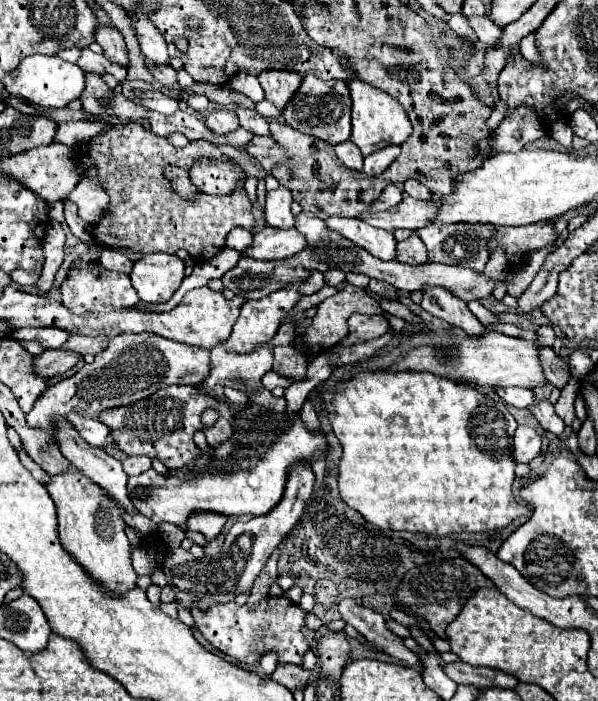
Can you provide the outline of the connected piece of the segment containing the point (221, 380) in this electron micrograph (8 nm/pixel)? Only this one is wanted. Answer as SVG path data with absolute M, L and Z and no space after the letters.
M221 343L221 345L215 345L213 349L211 349L211 375L203 381L203 383L199 383L197 387L199 389L203 389L203 391L211 391L211 389L215 389L215 387L225 387L225 385L229 385L229 387L235 387L235 389L241 389L241 391L245 391L245 393L249 393L249 397L251 397L251 401L253 403L259 403L259 405L267 405L267 407L273 407L273 403L283 403L283 399L277 399L277 397L273 397L271 395L271 391L265 391L263 387L261 387L261 377L267 373L267 371L271 371L271 363L273 363L273 355L271 355L271 351L267 349L267 347L263 347L261 351L253 351L253 353L233 353L233 351L227 351L225 349L225 345Z

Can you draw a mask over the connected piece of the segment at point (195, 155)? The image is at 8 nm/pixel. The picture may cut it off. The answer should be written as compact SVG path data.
M117 123L109 131L91 137L89 143L79 151L79 155L75 155L77 169L83 177L95 179L109 195L109 207L105 209L99 223L93 225L93 239L99 245L111 247L111 249L129 249L133 253L155 253L155 251L177 253L179 249L185 249L197 263L203 263L203 261L209 261L211 257L215 257L225 247L225 239L231 229L243 227L247 231L253 231L255 229L253 205L251 205L245 189L241 187L241 183L235 187L235 191L231 195L221 197L221 195L207 195L207 193L199 191L199 195L189 201L189 199L183 199L173 189L171 181L163 175L165 169L173 167L173 165L189 171L191 165L199 159L229 161L229 163L237 165L237 161L225 157L209 141L191 141L187 147L181 149L181 147L173 147L165 137L151 133L149 127L143 127L137 123L125 123L125 125Z

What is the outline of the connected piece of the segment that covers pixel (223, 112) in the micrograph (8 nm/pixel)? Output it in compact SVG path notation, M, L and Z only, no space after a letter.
M217 109L217 111L209 113L205 123L215 133L231 133L231 131L239 129L239 119L237 119L235 111L231 111L231 109Z

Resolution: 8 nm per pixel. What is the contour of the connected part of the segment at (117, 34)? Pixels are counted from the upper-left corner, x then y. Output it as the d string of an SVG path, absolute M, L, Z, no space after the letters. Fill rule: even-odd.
M99 23L97 31L95 31L95 41L103 47L103 55L109 61L127 67L127 49L125 49L125 41L123 41L123 35L119 29L115 29L107 23Z

